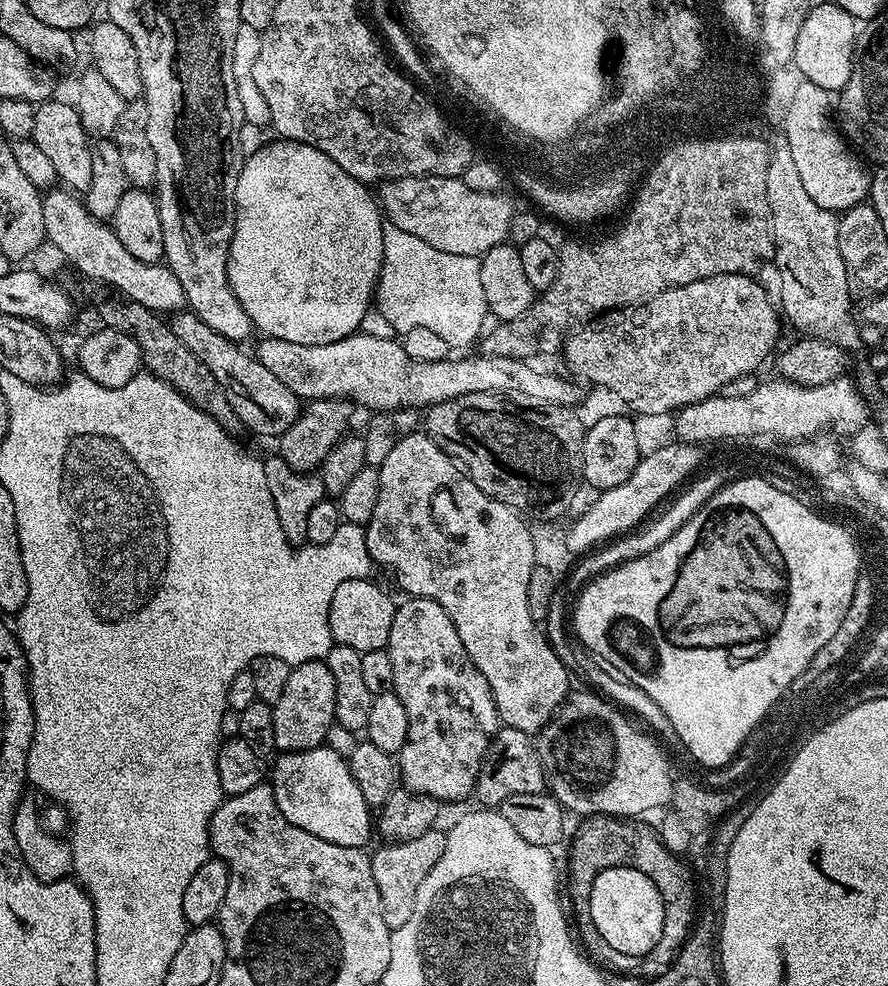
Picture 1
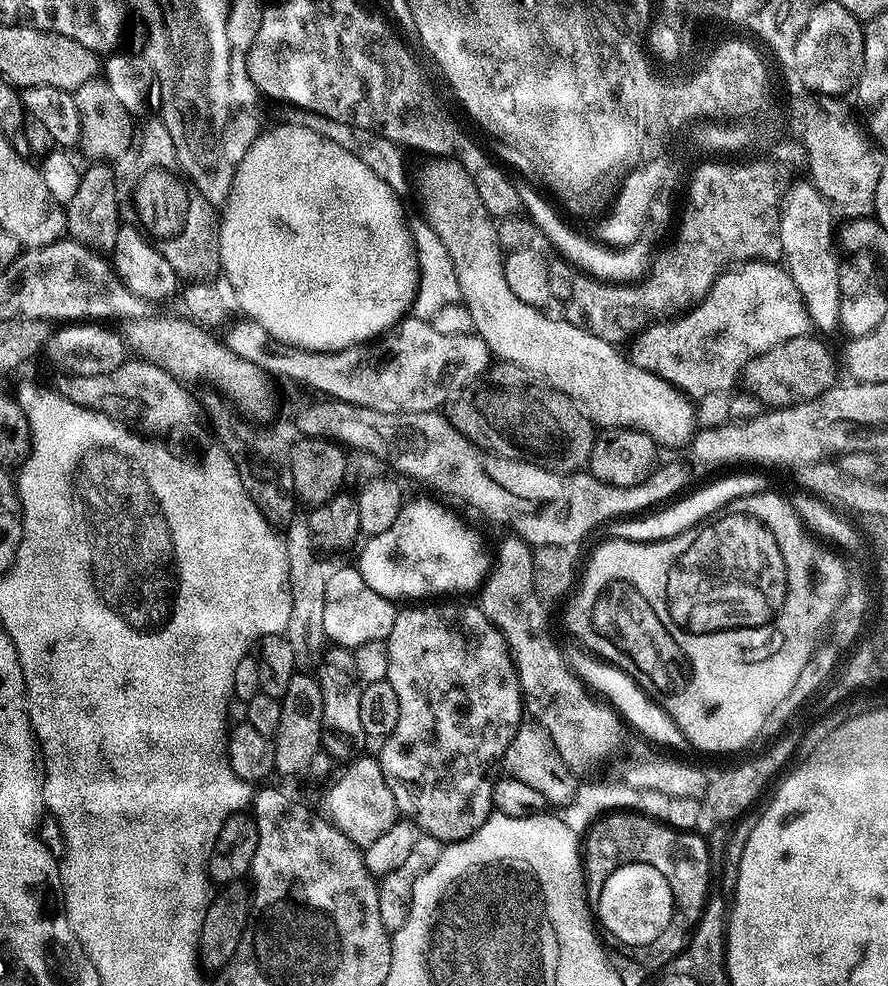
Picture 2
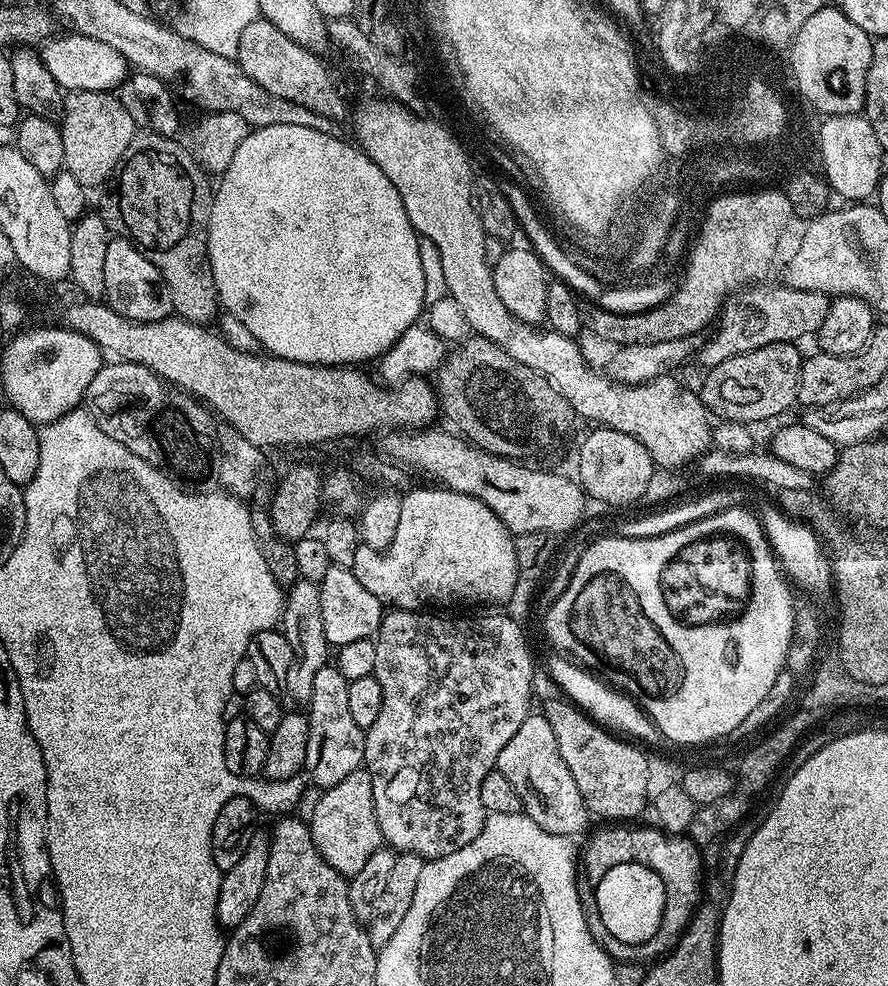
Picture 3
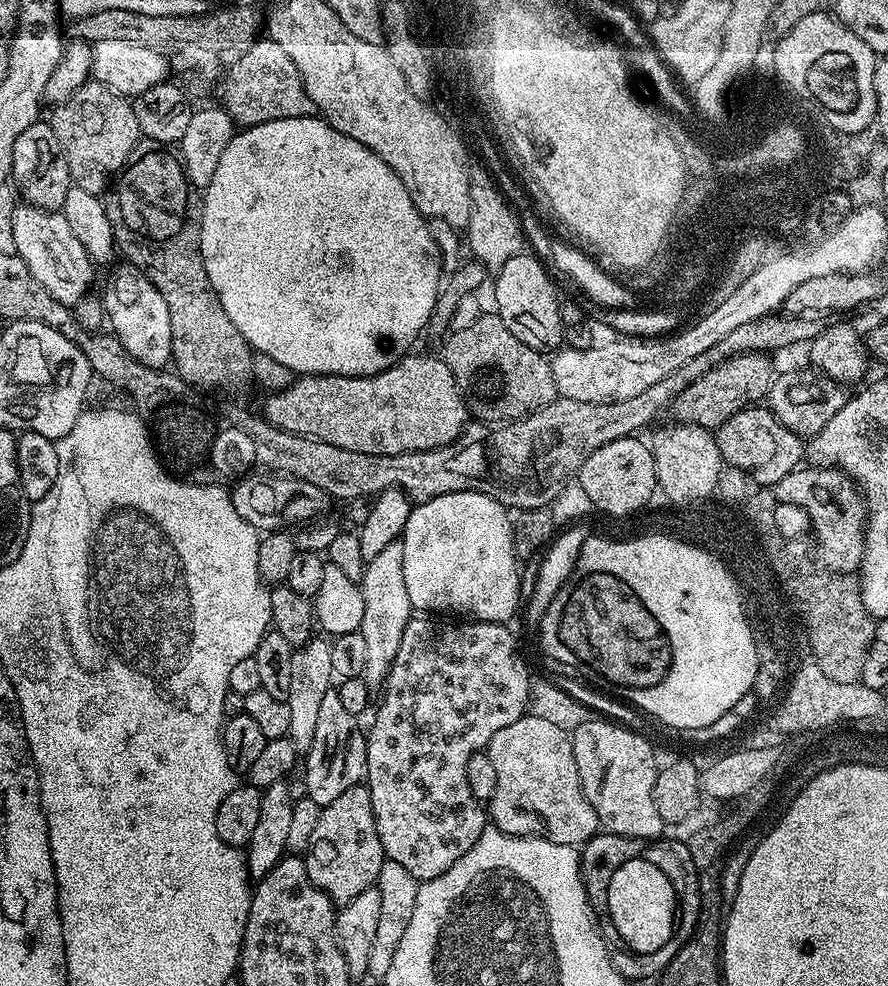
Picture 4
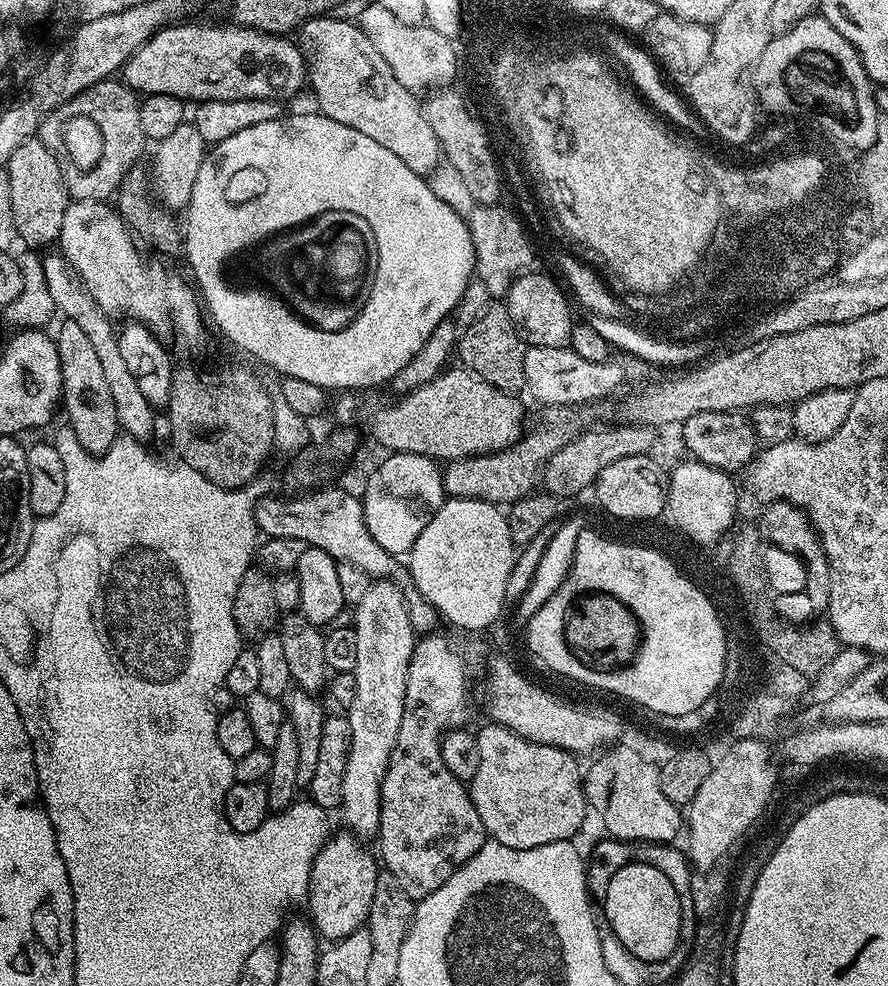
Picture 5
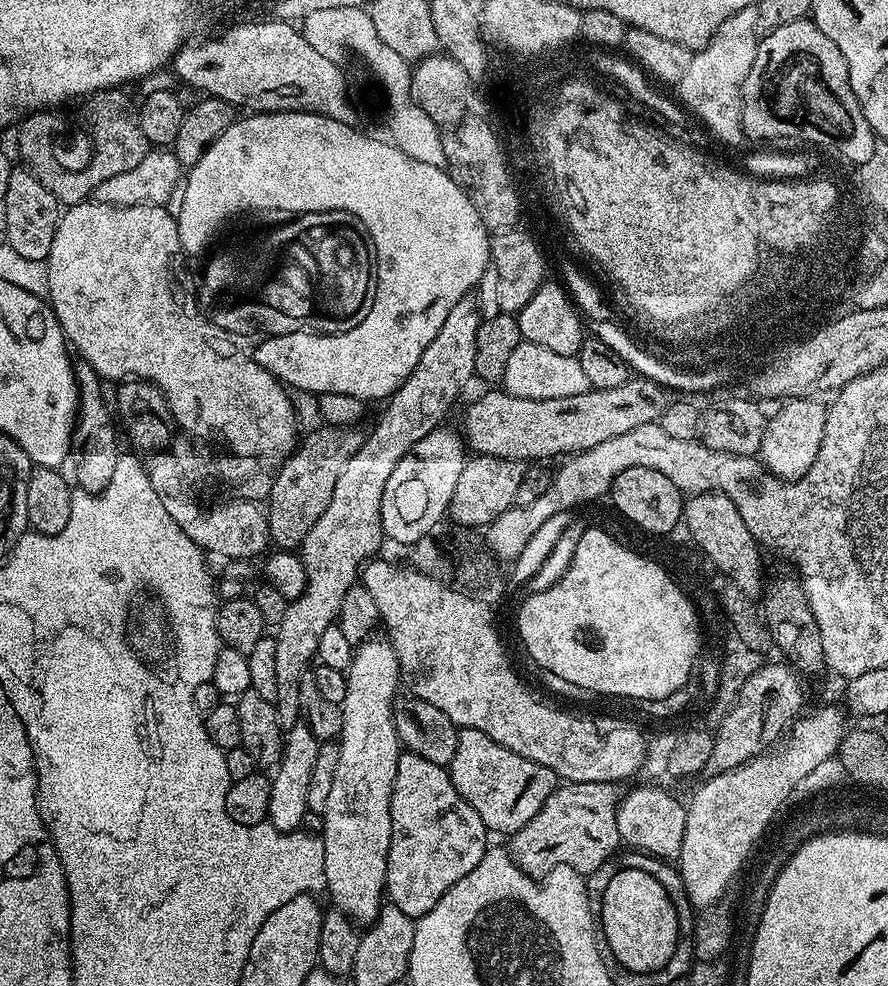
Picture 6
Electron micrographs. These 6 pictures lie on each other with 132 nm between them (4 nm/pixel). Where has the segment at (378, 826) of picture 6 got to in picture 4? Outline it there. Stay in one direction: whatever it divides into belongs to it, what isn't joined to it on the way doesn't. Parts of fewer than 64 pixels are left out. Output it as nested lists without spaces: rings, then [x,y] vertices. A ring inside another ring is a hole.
[[[393,542],[381,552],[374,554],[365,563],[364,576],[358,582],[362,590],[362,626],[360,633],[366,642],[366,670],[363,677],[370,686],[383,685],[388,677],[394,654],[398,652],[398,642],[402,640],[402,630],[413,619],[414,609],[406,592],[403,578],[403,546]]]

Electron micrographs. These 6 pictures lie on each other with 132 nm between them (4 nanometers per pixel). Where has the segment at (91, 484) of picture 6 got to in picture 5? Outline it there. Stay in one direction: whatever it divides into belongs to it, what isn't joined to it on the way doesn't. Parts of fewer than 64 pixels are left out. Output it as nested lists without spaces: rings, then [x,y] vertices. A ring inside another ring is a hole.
[[[65,319],[64,325],[54,332],[58,358],[62,366],[62,412],[68,415],[67,427],[74,430],[78,442],[91,456],[100,456],[121,435],[118,414],[110,386],[102,371],[100,359],[90,343],[90,334],[78,327],[78,322]]]

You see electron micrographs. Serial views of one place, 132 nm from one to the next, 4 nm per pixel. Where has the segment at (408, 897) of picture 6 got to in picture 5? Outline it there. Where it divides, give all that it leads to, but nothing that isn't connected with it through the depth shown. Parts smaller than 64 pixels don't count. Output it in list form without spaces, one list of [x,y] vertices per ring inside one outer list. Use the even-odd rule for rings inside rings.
[[[440,630],[421,635],[410,658],[402,722],[382,782],[378,856],[414,902],[434,894],[454,870],[478,854],[486,839],[472,793],[465,781],[446,770],[440,745],[453,728],[469,723],[472,679],[479,664],[479,654],[466,641],[443,636]]]

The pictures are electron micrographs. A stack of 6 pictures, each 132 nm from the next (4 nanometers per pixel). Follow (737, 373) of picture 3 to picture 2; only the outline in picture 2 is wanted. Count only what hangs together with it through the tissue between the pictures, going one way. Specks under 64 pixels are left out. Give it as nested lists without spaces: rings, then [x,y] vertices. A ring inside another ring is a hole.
[[[812,334],[790,338],[766,354],[755,356],[742,373],[742,384],[747,391],[755,394],[769,409],[789,408],[802,402],[818,398],[837,383],[838,377],[832,369],[832,356],[827,348]]]

